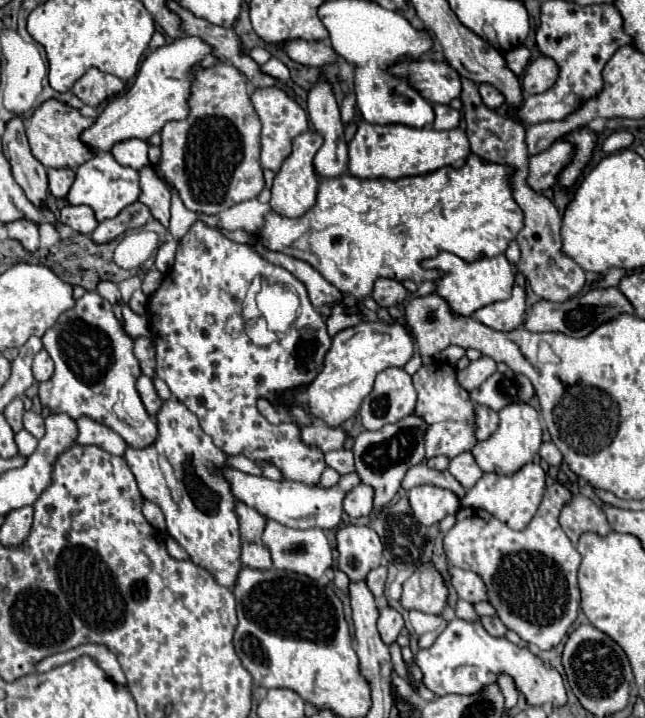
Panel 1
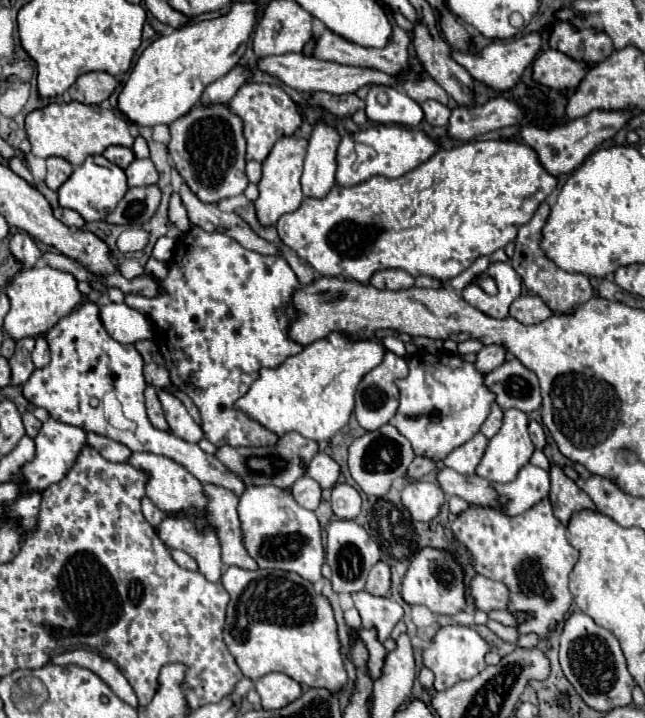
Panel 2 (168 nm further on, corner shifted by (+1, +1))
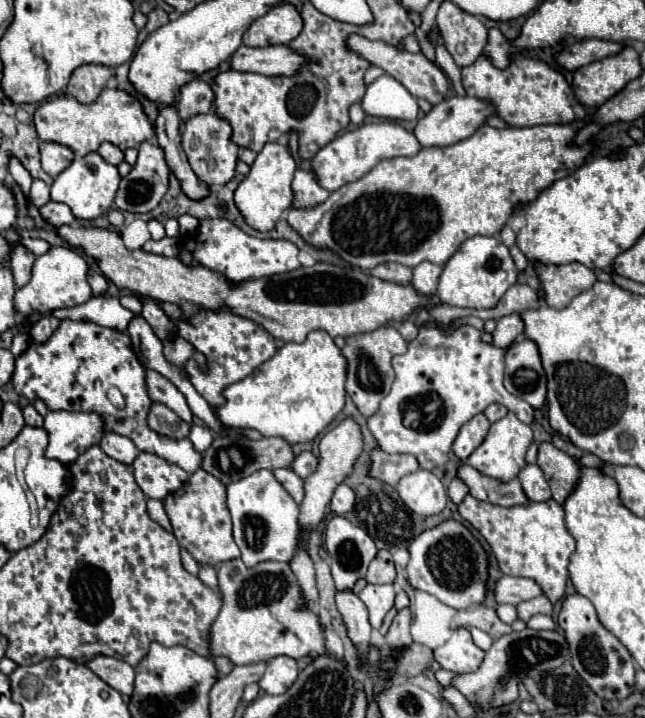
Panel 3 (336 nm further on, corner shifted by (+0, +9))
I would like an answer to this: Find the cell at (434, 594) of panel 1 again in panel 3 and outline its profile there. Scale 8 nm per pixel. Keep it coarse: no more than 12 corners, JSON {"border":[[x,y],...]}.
{"border":[[447,519],[411,541],[407,579],[453,609],[485,601],[489,557]]}

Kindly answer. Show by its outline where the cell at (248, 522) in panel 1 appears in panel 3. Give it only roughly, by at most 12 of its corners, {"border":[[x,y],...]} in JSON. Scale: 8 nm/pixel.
{"border":[[197,469],[163,499],[199,565],[241,555],[225,485]]}

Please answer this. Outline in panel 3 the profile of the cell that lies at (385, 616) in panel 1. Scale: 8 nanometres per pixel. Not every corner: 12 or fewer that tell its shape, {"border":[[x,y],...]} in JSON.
{"border":[[367,585],[359,599],[369,609],[369,623],[379,629],[393,607],[393,585]]}

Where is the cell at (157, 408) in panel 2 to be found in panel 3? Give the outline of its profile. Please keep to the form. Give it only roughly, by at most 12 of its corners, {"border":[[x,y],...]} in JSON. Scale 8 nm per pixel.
{"border":[[151,405],[147,425],[169,439],[185,439],[191,429],[169,407]]}

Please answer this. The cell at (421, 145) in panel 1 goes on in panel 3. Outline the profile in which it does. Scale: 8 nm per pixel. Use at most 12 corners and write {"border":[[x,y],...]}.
{"border":[[397,123],[335,137],[311,161],[327,191],[421,149]]}

